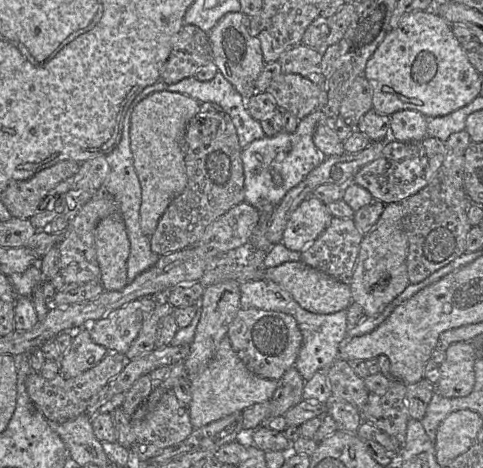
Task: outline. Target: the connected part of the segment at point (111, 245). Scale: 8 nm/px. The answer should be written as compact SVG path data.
M119 212L103 218L95 230L97 260L104 291L123 289L127 284L130 243Z

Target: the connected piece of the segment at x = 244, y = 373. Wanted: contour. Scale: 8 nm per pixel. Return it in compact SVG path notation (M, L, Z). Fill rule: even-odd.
M226 335L201 373L191 378L190 421L201 428L234 412L243 411L256 403L270 401L277 381L259 377L252 373L238 357Z

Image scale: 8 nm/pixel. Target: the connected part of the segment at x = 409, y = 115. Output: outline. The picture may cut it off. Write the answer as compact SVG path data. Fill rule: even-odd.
M401 110L390 116L390 138L416 142L427 136L427 118L416 110Z

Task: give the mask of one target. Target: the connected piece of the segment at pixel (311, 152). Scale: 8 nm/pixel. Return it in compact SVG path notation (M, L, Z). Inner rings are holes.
M316 110L299 120L295 132L281 131L272 137L264 136L252 141L241 151L244 172L244 201L255 207L260 213L271 213L282 201L287 192L297 186L323 160L324 156L313 141L316 126L320 122L331 122L322 111ZM273 174L280 174L281 185L275 185Z

